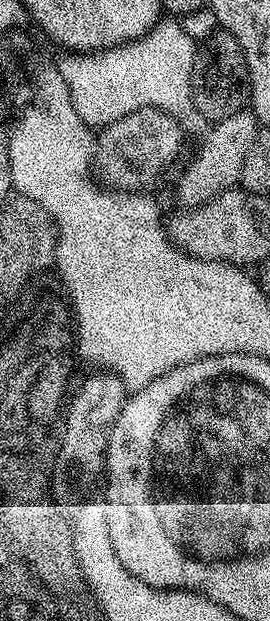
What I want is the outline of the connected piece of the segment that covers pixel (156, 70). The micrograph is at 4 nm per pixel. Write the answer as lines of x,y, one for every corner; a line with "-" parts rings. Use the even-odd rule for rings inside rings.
166,17
159,21
156,26
151,29
148,34
141,35
138,39
133,39
130,43
122,43
119,47
107,47
105,51
92,51
89,53
74,53
69,57
70,59
57,60
56,66
60,77
64,77
64,85
68,85
68,93
72,97
72,105
76,105
76,113
83,119
91,129
101,129
107,123
116,121
120,117
124,117
128,113
136,113
141,107
159,107
161,111
167,111
170,115
177,115
179,117
185,116
187,110
191,110
192,104
190,102
190,82
192,81
192,65
194,64
194,53
196,50
196,39
189,35
184,28
181,27
179,20
174,17

